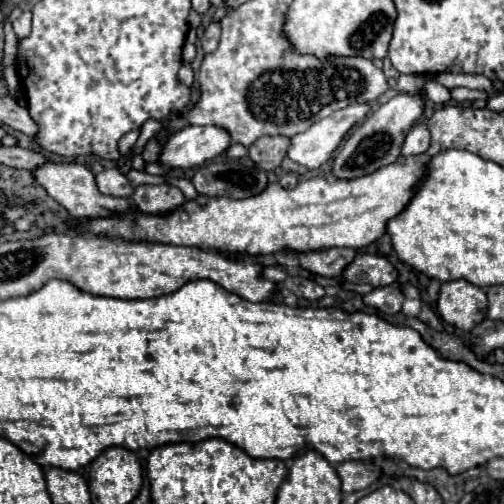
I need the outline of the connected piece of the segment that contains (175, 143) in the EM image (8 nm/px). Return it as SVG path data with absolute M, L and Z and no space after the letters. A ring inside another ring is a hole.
M188 125L168 137L158 163L166 167L200 167L204 161L222 155L230 145L230 135L216 125Z

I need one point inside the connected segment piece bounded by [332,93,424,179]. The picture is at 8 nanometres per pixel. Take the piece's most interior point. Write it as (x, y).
(376, 143)

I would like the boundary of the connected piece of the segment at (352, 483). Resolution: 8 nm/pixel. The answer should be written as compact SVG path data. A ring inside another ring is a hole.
M346 461L346 463L340 463L336 467L336 471L340 475L342 491L344 493L354 493L354 491L366 489L372 483L376 483L378 477L382 475L380 469L366 467L366 465L362 465L362 461Z

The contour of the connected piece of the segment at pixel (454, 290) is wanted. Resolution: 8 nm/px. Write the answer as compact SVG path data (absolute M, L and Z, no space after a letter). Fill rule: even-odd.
M458 279L442 283L438 297L438 315L444 323L462 331L472 331L476 323L486 319L486 293L484 289Z

